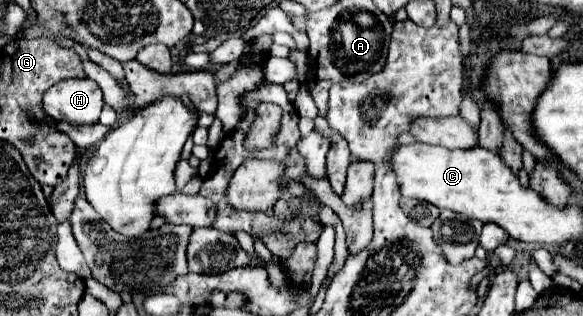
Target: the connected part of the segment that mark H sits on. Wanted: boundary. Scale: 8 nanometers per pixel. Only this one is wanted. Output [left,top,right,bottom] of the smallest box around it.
[43,78,103,124]

